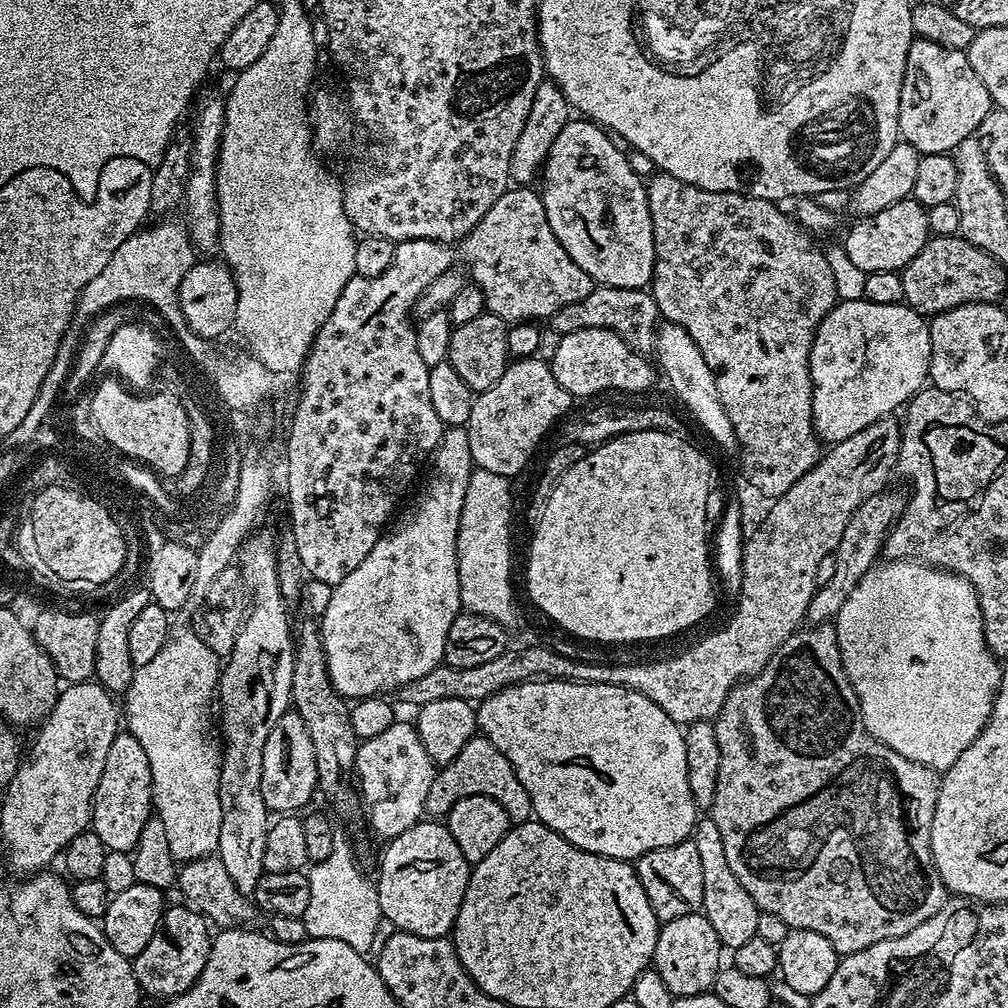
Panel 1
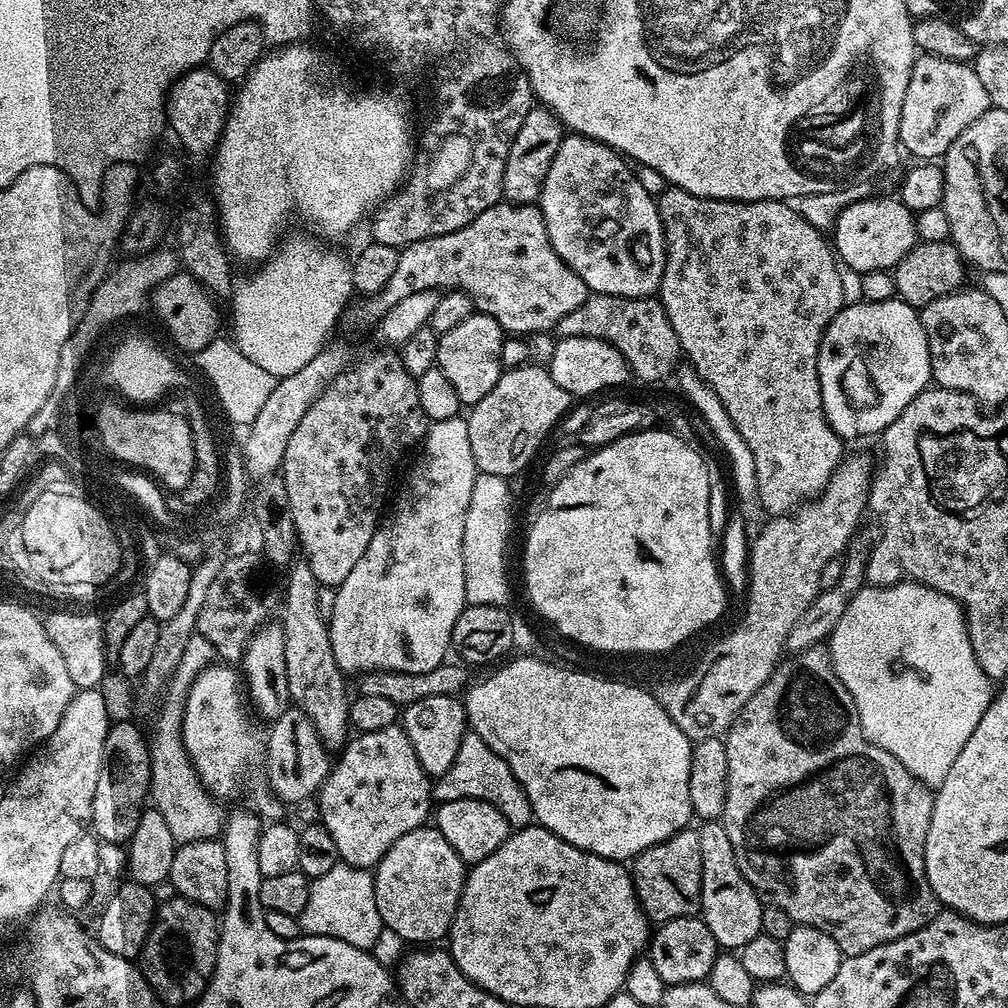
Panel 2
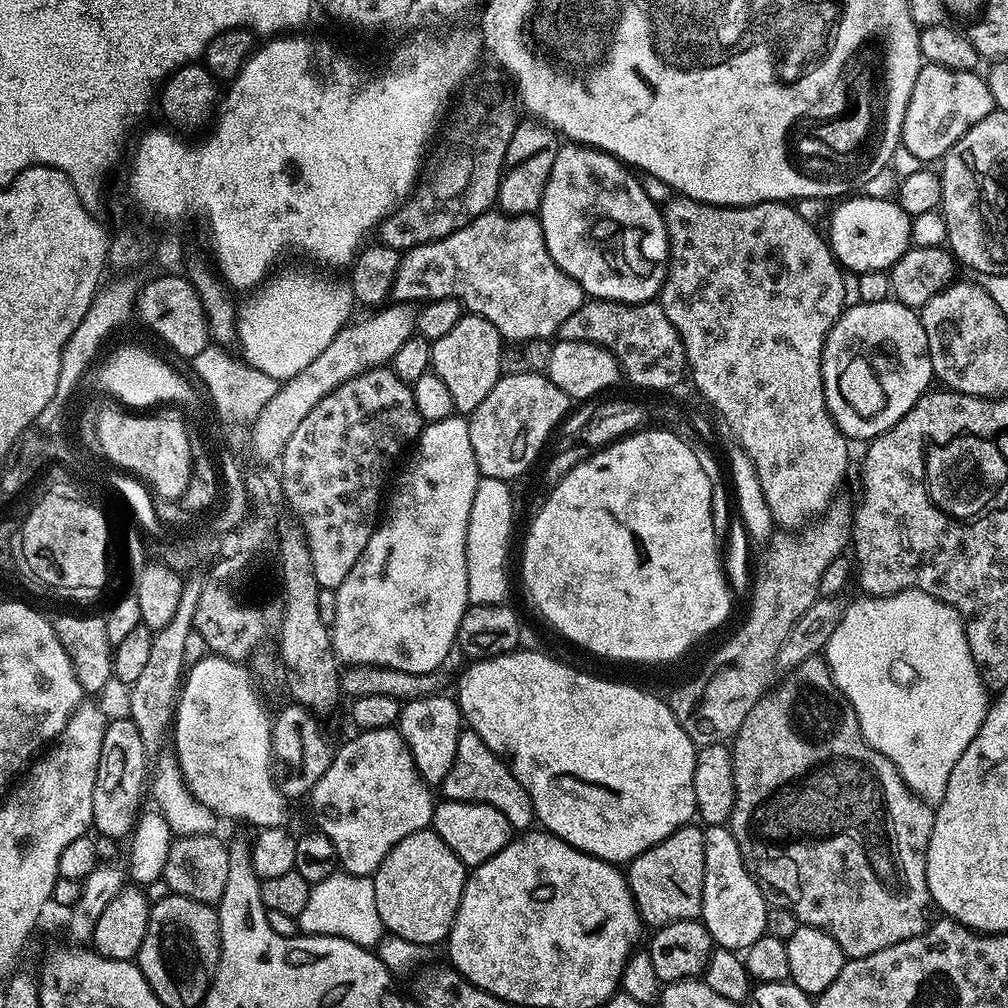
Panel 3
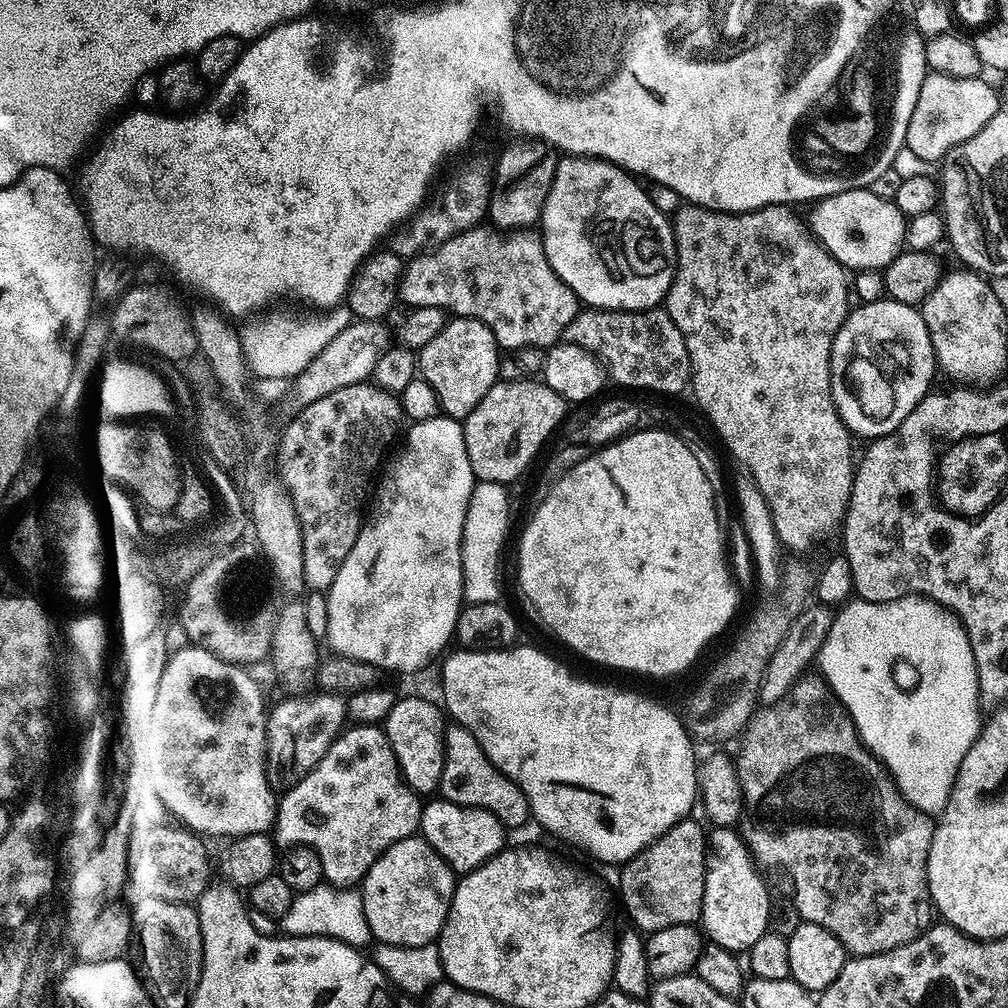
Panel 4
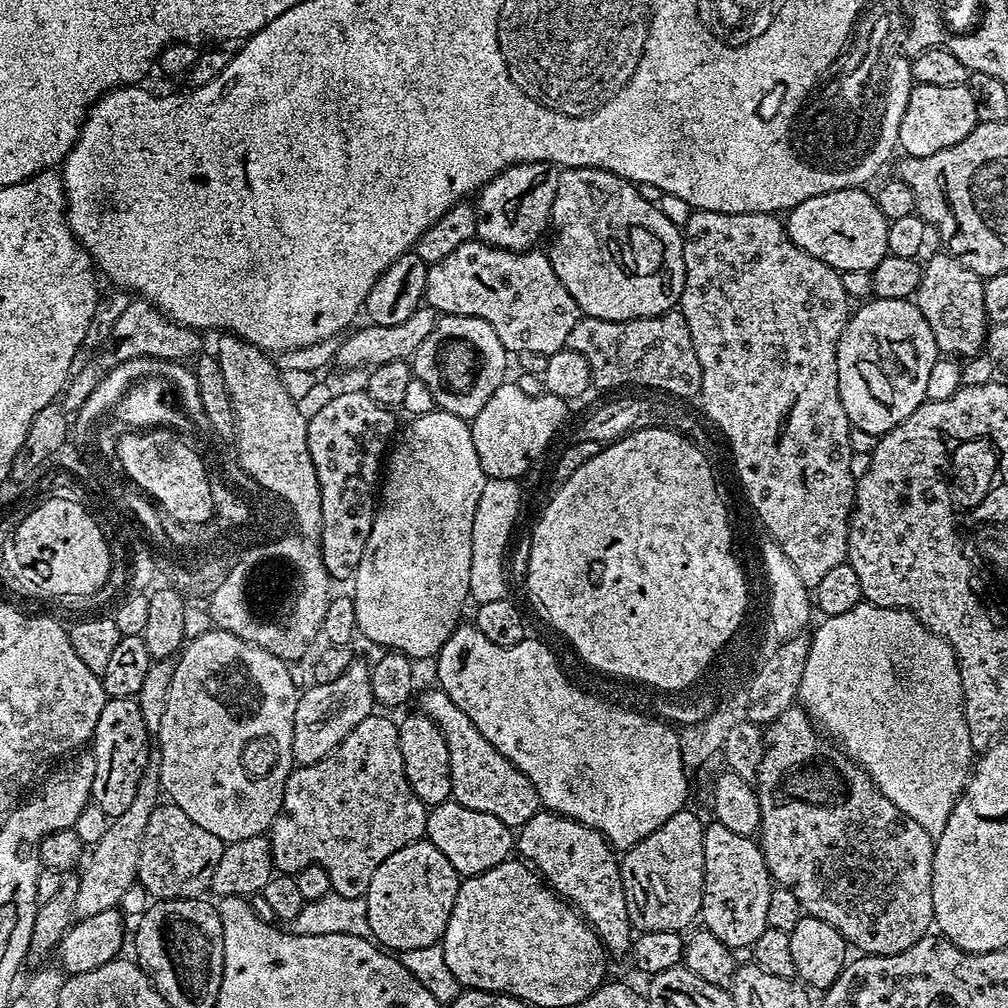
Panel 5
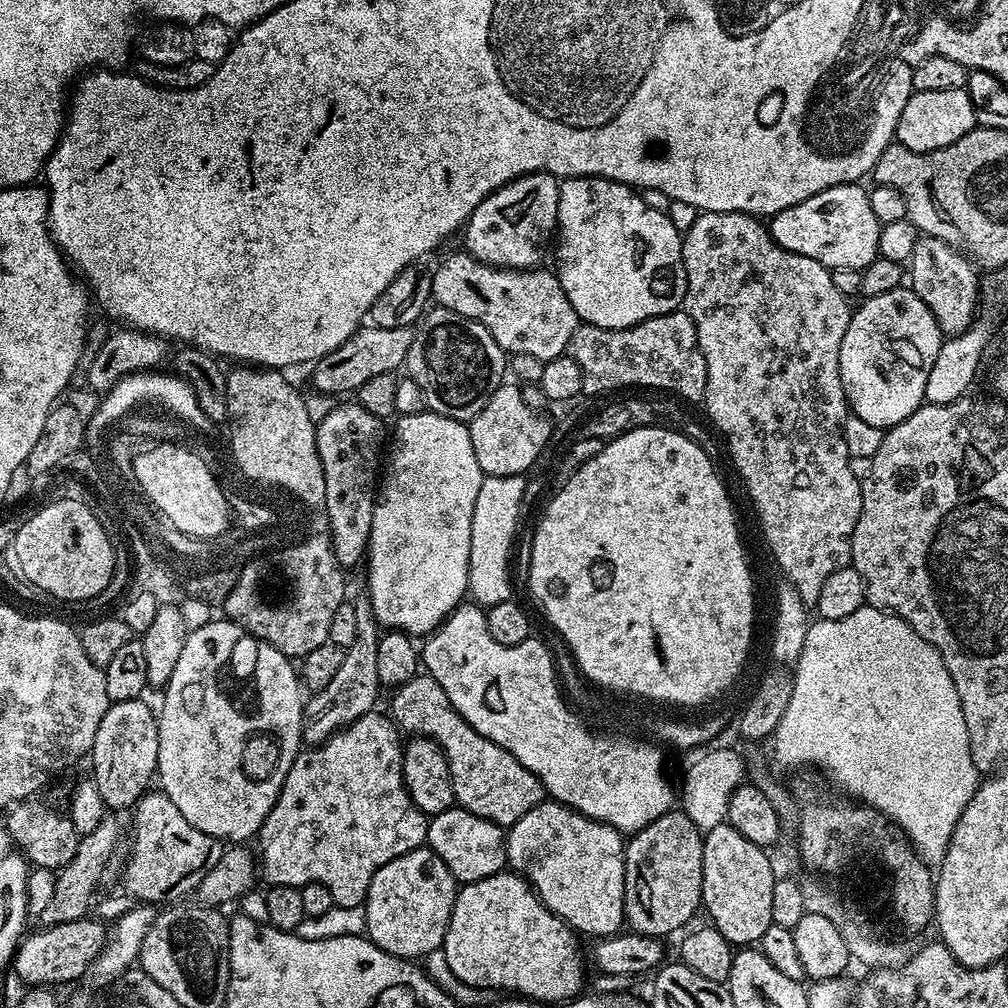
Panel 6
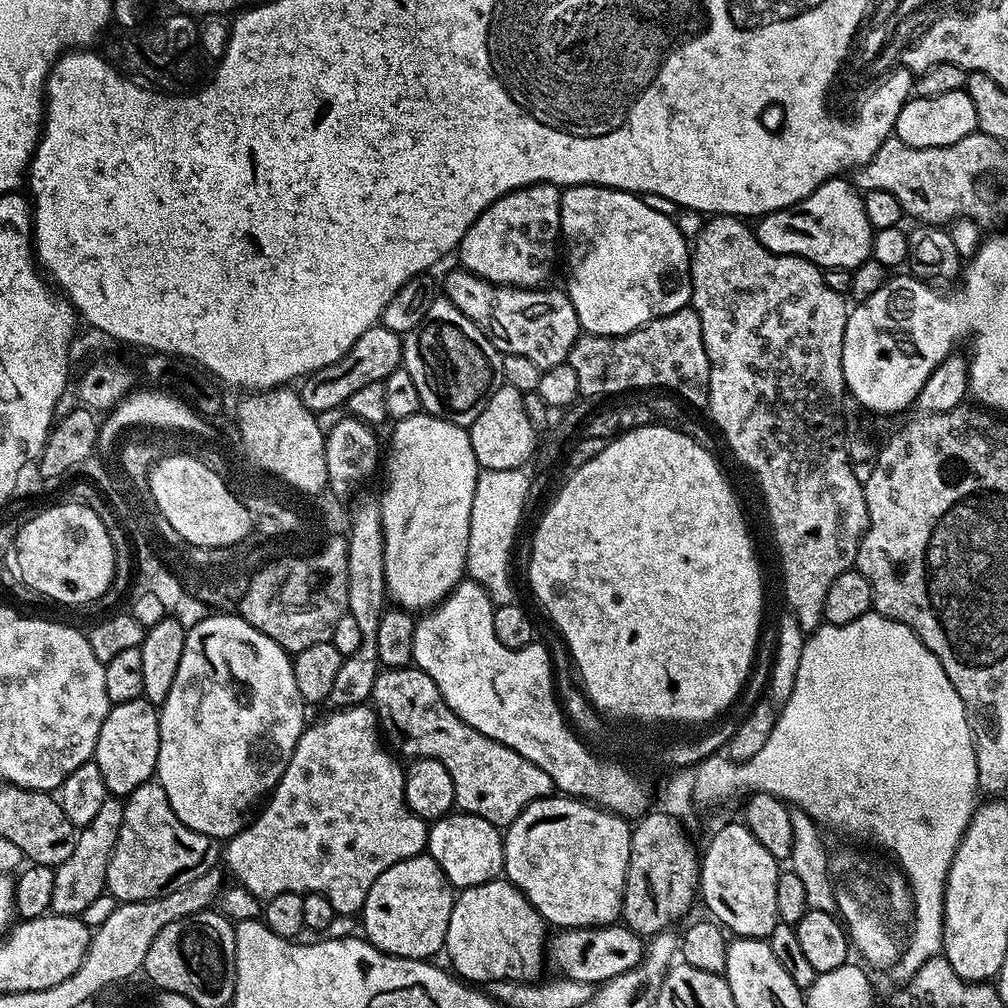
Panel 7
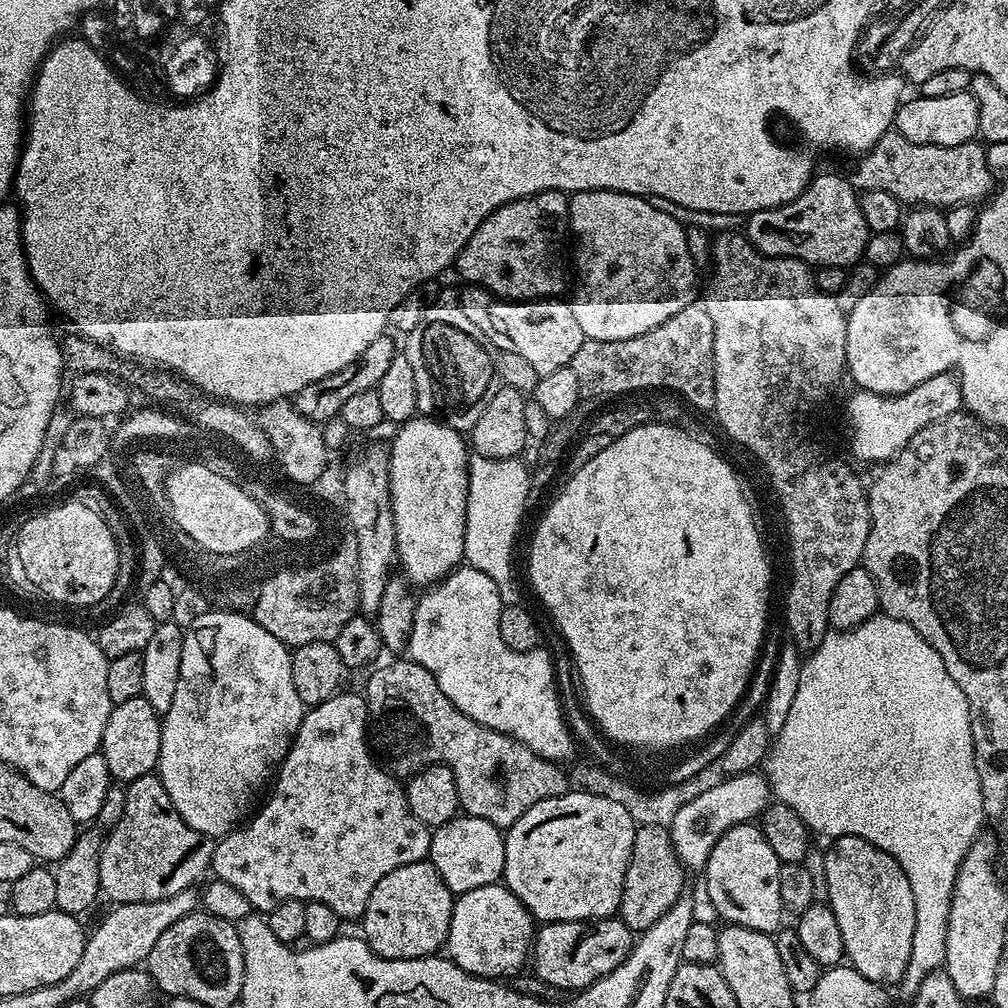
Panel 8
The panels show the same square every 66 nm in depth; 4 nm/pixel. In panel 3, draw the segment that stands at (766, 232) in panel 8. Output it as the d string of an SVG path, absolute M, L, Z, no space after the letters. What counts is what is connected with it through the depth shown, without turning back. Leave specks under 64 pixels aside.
M852 194L841 199L828 220L826 239L832 245L832 255L847 271L854 273L891 269L902 258L912 242L912 217L901 210L895 199Z

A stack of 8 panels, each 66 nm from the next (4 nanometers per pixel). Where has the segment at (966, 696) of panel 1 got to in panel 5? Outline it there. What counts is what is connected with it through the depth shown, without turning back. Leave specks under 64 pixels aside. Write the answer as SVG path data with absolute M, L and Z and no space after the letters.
M862 602L854 606L854 610L846 610L846 614L829 616L819 622L821 624L817 626L816 633L812 632L810 636L809 656L806 658L806 666L802 673L799 703L843 751L847 752L861 768L868 771L878 790L882 790L882 794L886 794L886 798L890 798L890 802L894 802L894 806L898 806L902 814L914 818L914 822L918 822L918 826L922 826L922 830L929 832L932 837L939 836L940 831L946 826L946 818L950 818L950 810L954 810L956 799L968 783L970 765L974 760L974 749L964 721L964 697L954 650L941 636L929 630L915 612L906 612L903 608L883 608L877 604Z

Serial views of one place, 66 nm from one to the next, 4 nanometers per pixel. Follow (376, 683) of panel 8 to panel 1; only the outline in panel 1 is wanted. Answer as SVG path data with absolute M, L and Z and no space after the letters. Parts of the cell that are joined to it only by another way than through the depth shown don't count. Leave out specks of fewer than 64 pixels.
M482 734L473 736L466 746L462 746L462 750L458 750L458 758L454 758L454 762L443 765L437 771L434 782L430 782L430 794L426 794L424 811L429 817L444 818L454 802L471 796L494 798L494 802L506 810L513 825L525 824L533 819L532 803L530 794L526 794L526 786L518 782L518 774L514 774L514 766L510 766L506 754L502 754L502 750L498 750L498 746L494 746L494 742Z

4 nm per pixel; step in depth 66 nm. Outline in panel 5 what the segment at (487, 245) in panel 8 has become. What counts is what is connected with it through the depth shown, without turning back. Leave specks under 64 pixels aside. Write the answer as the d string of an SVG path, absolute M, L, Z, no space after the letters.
M543 160L517 162L499 172L475 197L475 239L492 248L505 248L511 252L535 249L540 235L549 231L560 174L557 165L545 164Z

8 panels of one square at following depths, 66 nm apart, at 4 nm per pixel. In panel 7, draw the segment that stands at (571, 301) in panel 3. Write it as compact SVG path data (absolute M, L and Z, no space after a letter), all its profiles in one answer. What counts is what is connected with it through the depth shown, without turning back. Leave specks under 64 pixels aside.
M463 270L452 272L442 280L443 295L487 332L501 354L522 354L522 358L530 358L541 370L565 363L574 342L582 335L578 314L567 291L559 292L552 287L506 288Z

